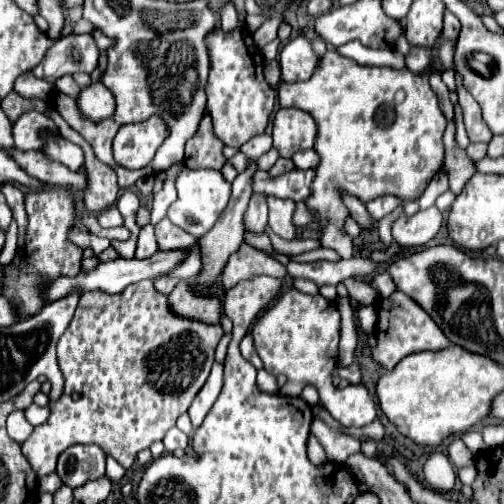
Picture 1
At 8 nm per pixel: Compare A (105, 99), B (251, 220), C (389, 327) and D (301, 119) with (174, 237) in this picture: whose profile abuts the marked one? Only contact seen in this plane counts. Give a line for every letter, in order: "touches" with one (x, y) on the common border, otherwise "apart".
A: apart
B: apart
C: apart
D: apart

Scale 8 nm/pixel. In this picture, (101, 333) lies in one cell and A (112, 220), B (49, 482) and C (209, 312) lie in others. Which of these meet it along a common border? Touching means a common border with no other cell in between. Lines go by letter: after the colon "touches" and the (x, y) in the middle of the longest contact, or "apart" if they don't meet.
A: apart
B: touches (46, 474)
C: touches (187, 318)

